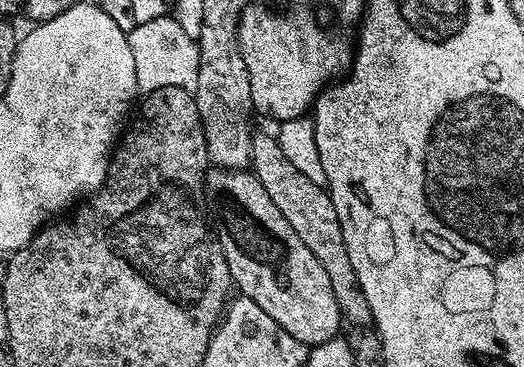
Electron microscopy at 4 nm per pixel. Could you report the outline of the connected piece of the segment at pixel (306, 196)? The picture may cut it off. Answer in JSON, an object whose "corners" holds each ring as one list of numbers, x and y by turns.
{"corners":[[273,134,254,135,252,153,250,154,252,174,258,178,260,185,272,197,272,205,284,213,284,221,296,229,296,237,312,249,312,257,324,265,324,273,328,273,328,281,332,285,332,293,336,293,336,305,340,305,342,318,347,324,358,329,366,329,372,323,372,309,368,305,368,297,364,297,364,289,360,289,360,277,356,277,356,269,352,269,352,260,348,257,348,245,344,245,344,233,340,229,340,217,336,217,336,205,332,205,330,192,323,184,304,177,288,157,284,157,284,149,280,149,277,138]]}

